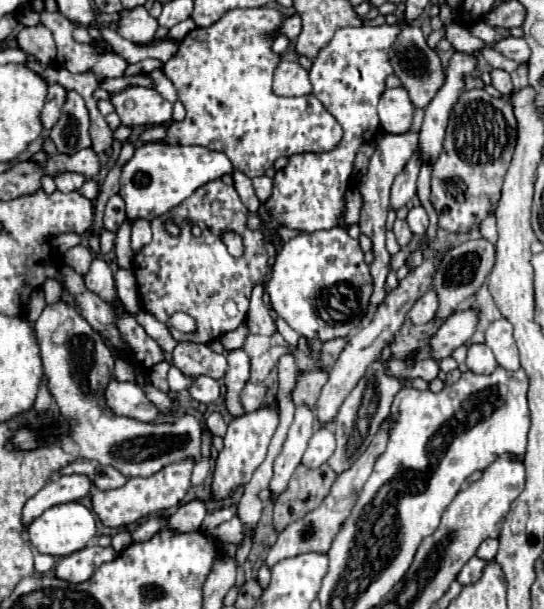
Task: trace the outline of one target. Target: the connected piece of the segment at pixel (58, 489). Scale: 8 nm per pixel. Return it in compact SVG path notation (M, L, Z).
M61 475L57 479L51 479L29 503L23 511L23 523L29 525L31 519L39 517L45 509L61 503L81 501L89 493L89 479L85 475Z

